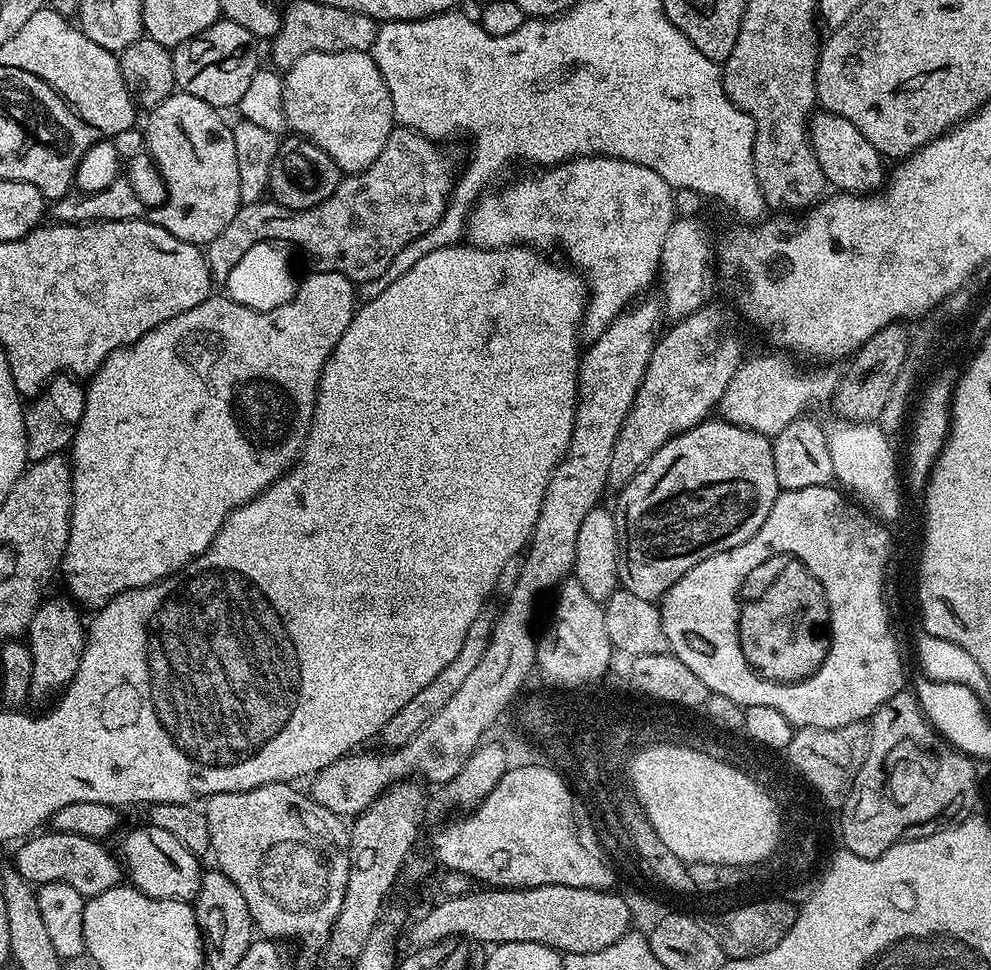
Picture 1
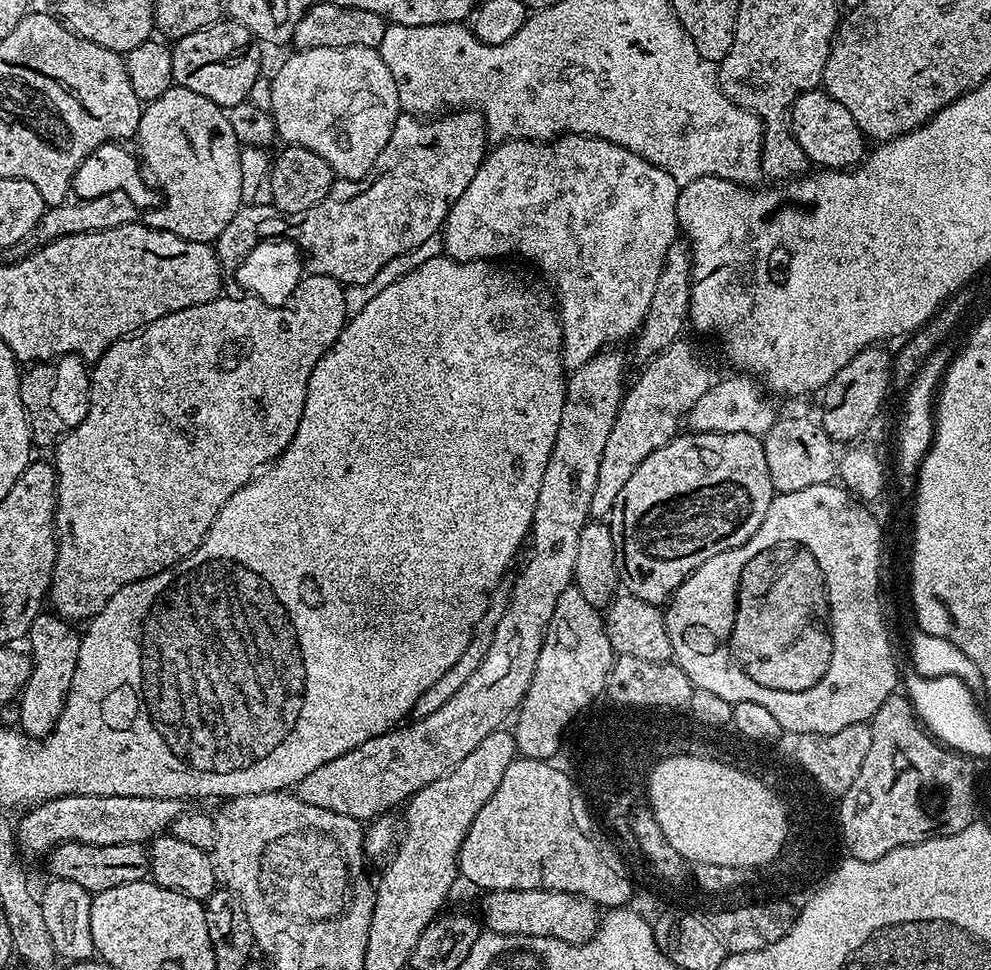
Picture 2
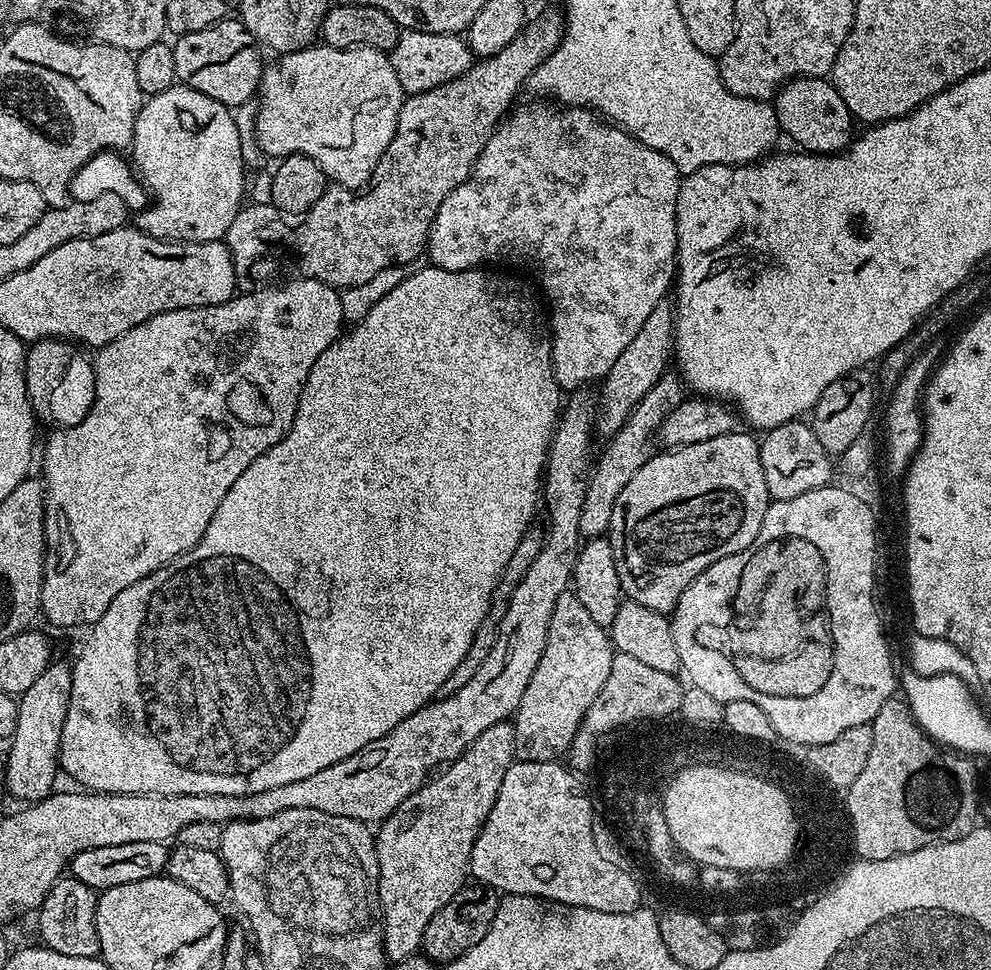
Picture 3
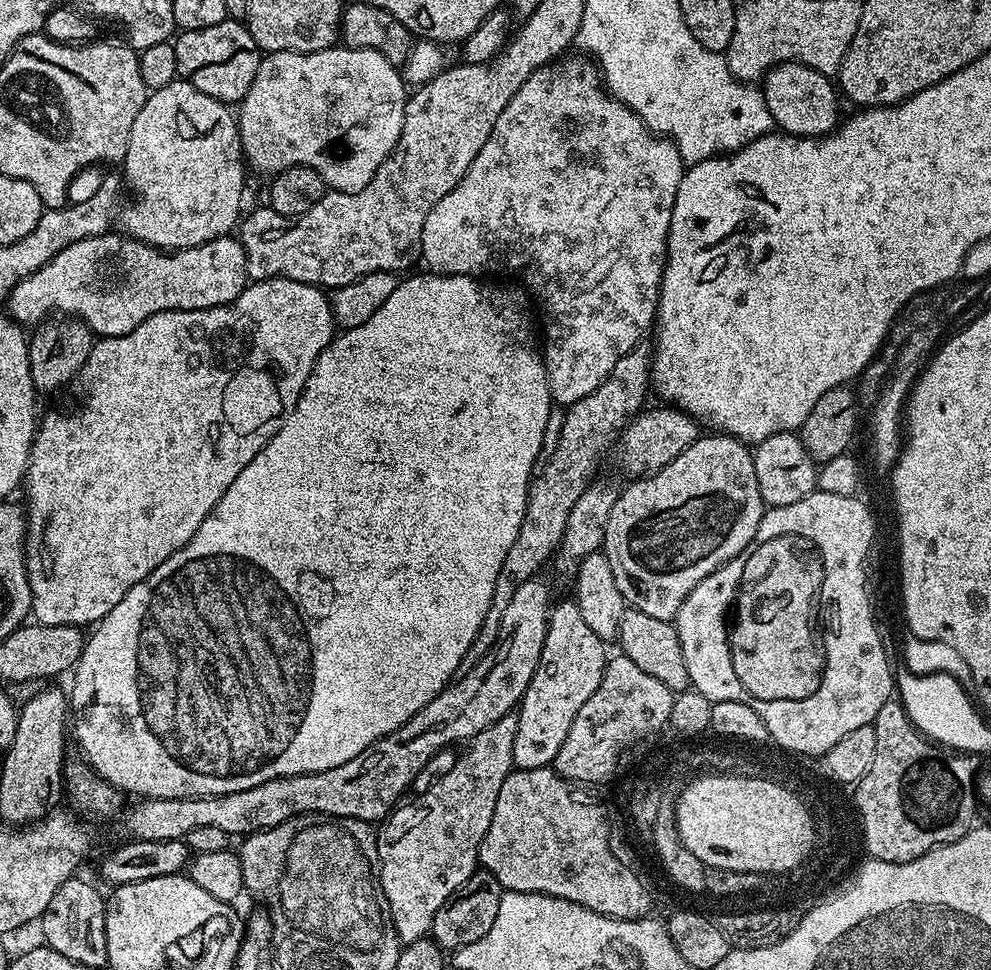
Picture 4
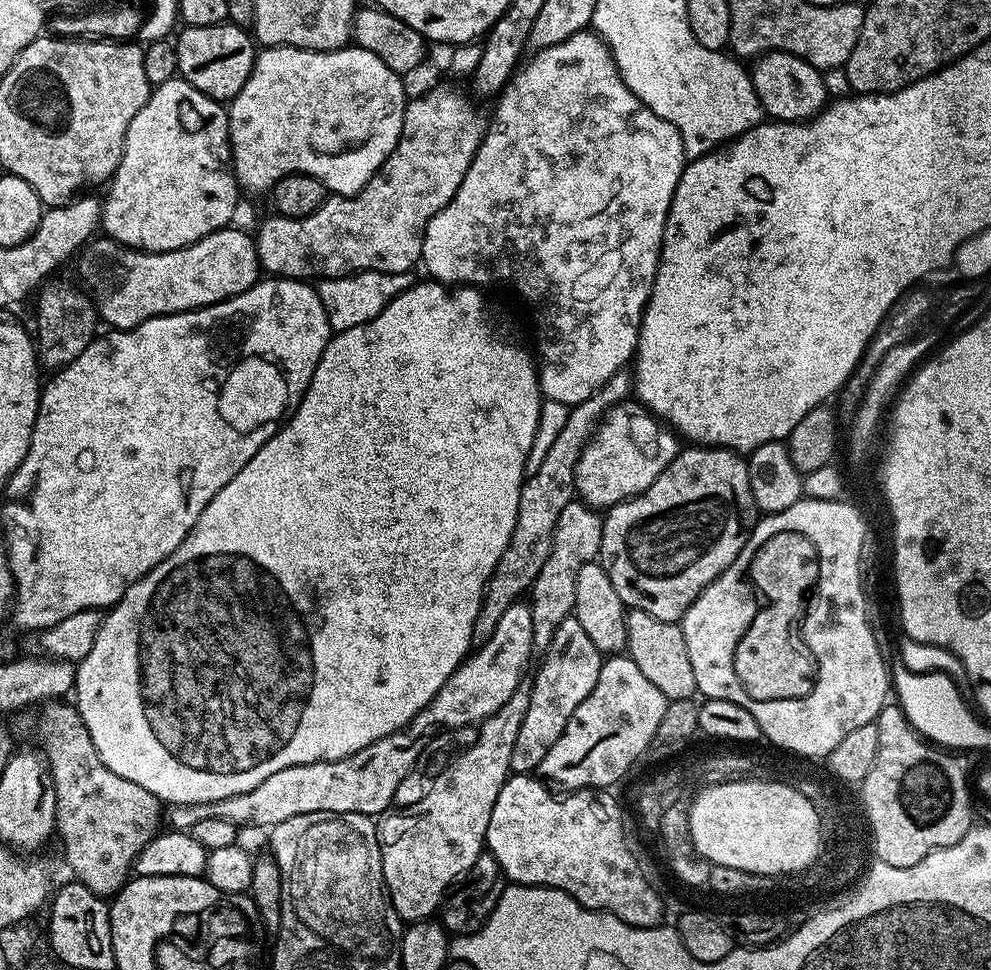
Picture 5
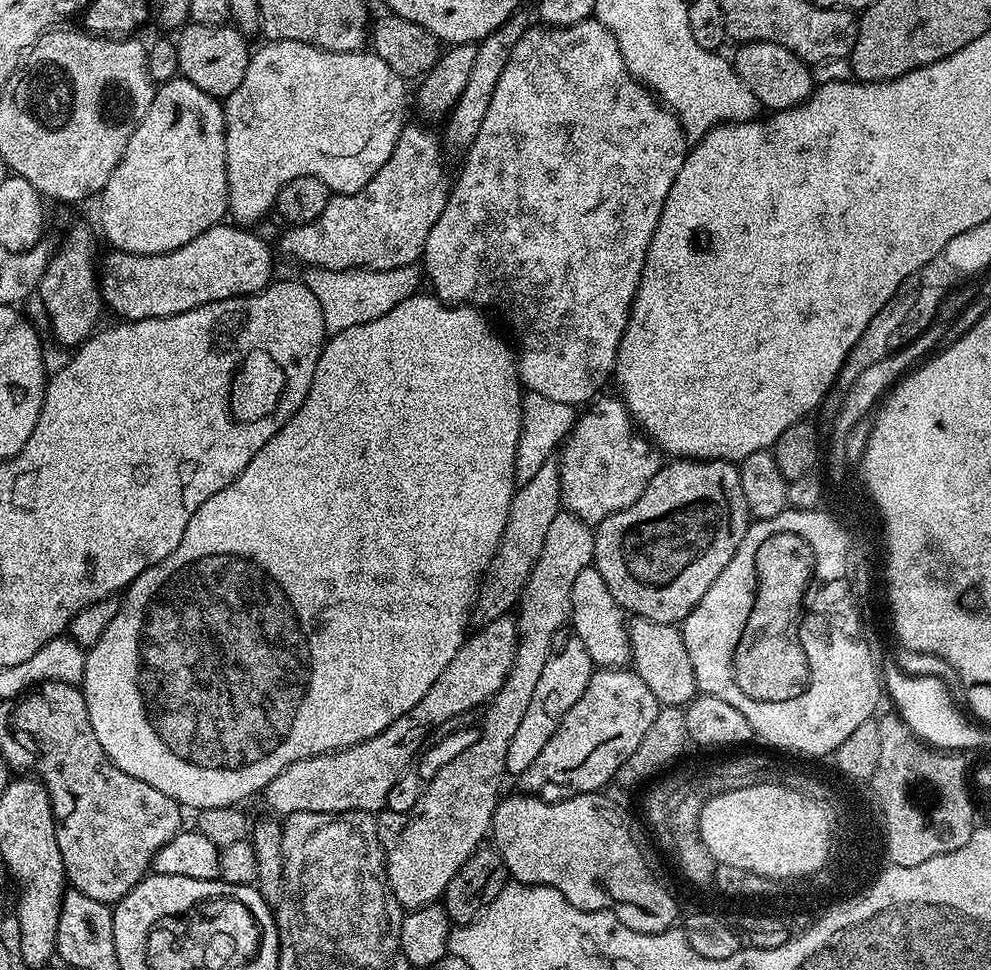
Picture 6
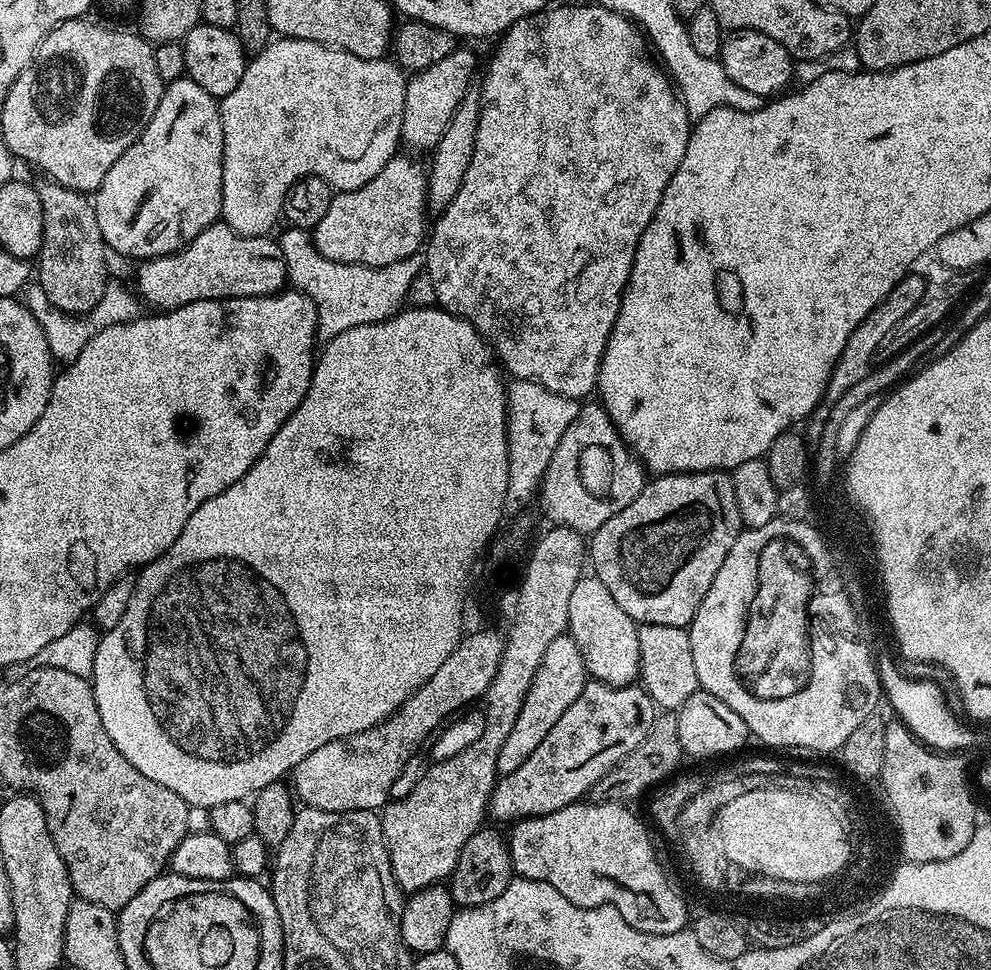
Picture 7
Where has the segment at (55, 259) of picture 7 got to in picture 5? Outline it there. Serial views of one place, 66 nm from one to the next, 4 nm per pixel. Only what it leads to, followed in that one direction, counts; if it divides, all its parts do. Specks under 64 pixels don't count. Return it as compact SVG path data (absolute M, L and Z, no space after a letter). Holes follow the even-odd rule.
M51 284L39 293L41 296L36 304L34 343L37 361L45 369L48 367L48 370L59 370L74 362L74 358L78 358L78 354L82 354L82 350L86 350L86 346L90 346L90 342L96 339L98 313L91 299L79 287L76 289L68 284Z

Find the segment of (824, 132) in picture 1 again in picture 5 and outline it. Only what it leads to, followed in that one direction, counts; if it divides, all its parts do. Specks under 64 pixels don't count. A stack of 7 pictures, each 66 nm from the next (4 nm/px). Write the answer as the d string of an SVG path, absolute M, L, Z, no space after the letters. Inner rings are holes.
M765 52L751 65L752 85L760 99L760 107L772 120L803 122L811 120L829 103L828 88L821 69L789 52Z

